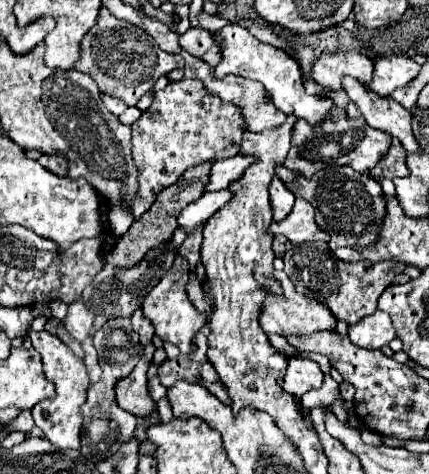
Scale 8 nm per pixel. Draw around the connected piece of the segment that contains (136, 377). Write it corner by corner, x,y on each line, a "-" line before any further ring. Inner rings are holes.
141,361
127,377
117,381
117,385
115,385
115,395
117,395
119,407
123,407
125,411
129,411
137,417
149,415
155,409
155,401
151,399
151,395
147,391
145,373
147,373
147,363

